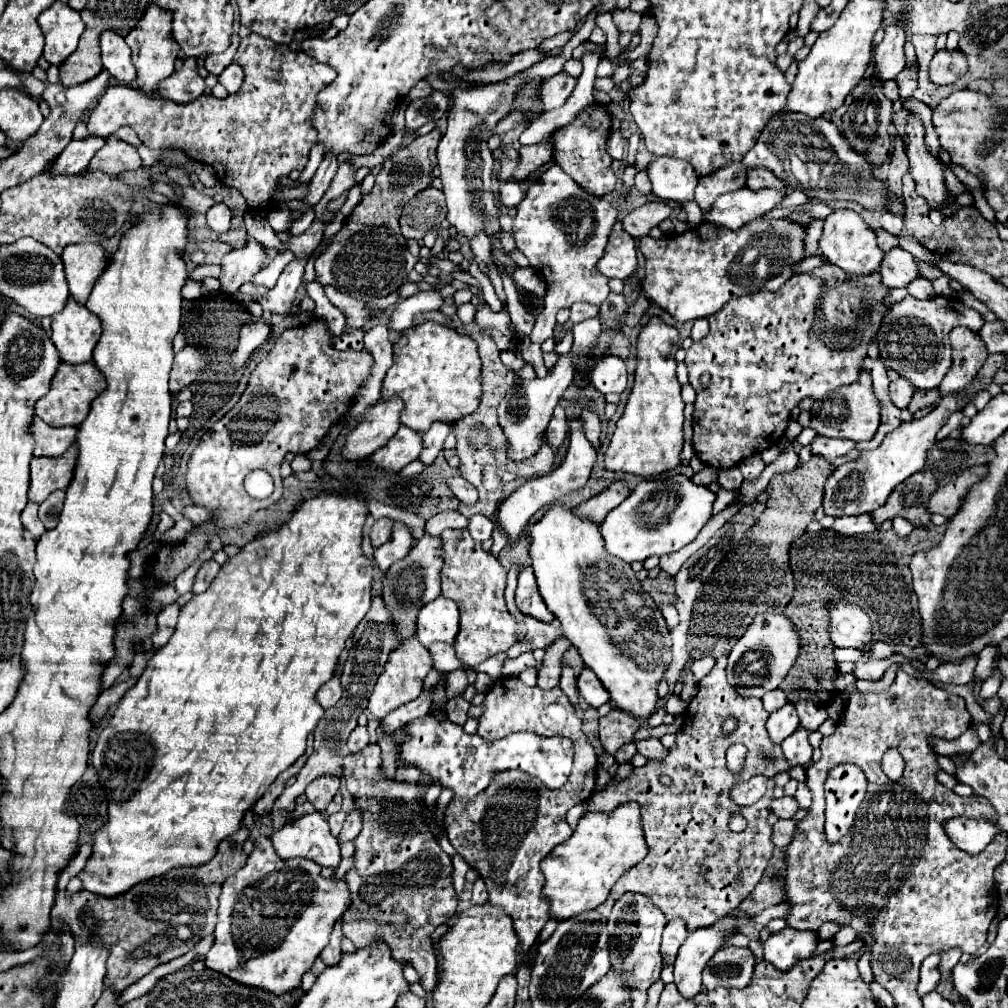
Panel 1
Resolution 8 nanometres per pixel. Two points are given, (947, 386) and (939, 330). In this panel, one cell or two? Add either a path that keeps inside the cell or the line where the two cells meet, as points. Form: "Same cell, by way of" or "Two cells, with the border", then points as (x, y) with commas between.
Two cells, with the border (938, 388), (938, 385), (940, 385), (942, 379), (952, 366), (952, 346), (949, 344), (950, 332), (955, 327), (961, 326)

